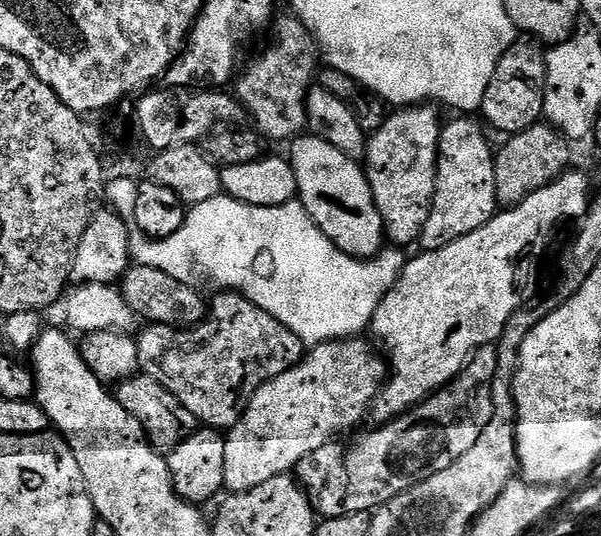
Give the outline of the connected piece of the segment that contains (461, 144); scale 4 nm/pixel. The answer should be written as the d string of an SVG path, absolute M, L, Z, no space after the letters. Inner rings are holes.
M453 116L450 122L442 125L435 196L431 216L427 216L427 224L423 224L419 243L422 251L447 248L447 244L455 244L455 240L483 228L483 224L498 213L493 163L495 150L489 147L489 138L484 129L486 127L473 116Z

